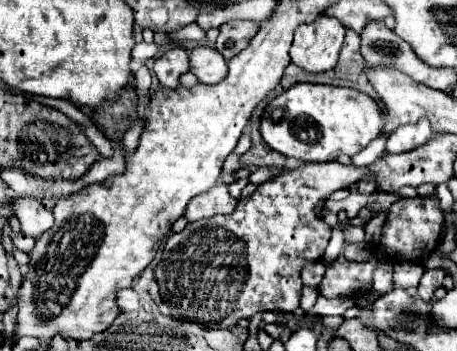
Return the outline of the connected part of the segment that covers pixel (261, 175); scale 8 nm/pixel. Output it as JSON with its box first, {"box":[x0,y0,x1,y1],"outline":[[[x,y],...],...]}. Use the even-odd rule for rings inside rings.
{"box":[248,167,278,185],"outline":[[[260,167],[258,171],[250,173],[250,177],[248,177],[248,183],[254,183],[254,185],[258,185],[258,183],[264,183],[264,181],[268,179],[268,175],[276,175],[276,173],[278,173],[278,169],[274,169],[274,167]]]}

